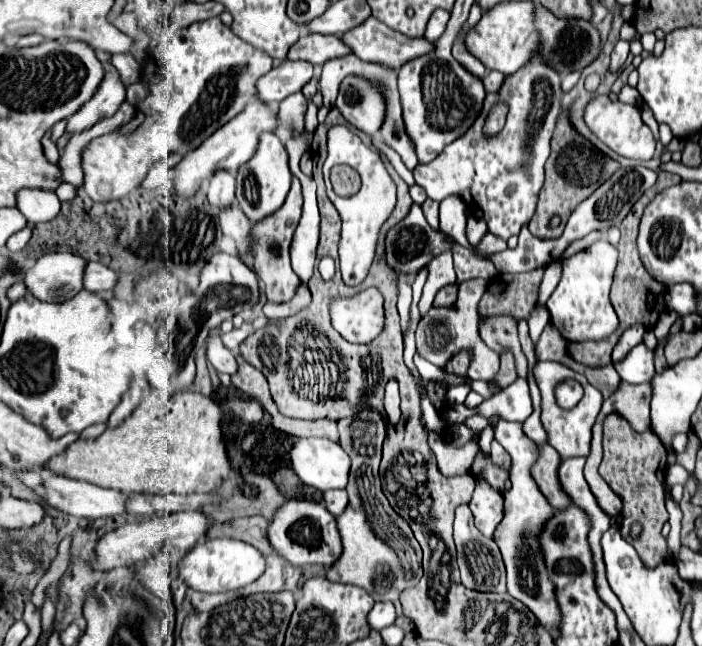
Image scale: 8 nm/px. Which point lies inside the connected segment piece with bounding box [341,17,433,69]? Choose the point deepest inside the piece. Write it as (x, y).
(372, 41)

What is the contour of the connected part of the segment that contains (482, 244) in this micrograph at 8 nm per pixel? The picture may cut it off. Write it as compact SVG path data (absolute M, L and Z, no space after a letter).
M485 233L483 239L473 245L473 249L479 253L479 255L493 255L493 253L501 253L507 249L507 243L503 239L495 239L495 235L491 233Z

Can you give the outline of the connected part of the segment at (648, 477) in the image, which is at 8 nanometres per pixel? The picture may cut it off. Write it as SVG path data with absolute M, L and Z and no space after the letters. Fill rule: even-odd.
M609 413L603 421L603 461L599 465L601 477L609 487L623 499L623 523L621 531L627 535L627 541L635 547L645 567L655 567L663 557L667 557L667 541L661 535L663 523L669 515L665 509L665 471L667 471L667 449L657 439L653 431L637 433L621 415ZM633 523L641 523L641 535L631 537L629 531Z

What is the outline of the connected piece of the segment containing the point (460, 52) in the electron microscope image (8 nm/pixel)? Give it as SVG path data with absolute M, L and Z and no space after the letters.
M461 33L459 35L459 39L455 41L455 47L453 47L453 57L471 73L471 75L475 75L475 77L483 77L483 73L485 73L485 67L483 67L483 63L479 63L479 59L475 59L473 55L469 55L467 51L465 51L465 47L463 47L463 35L465 33Z

